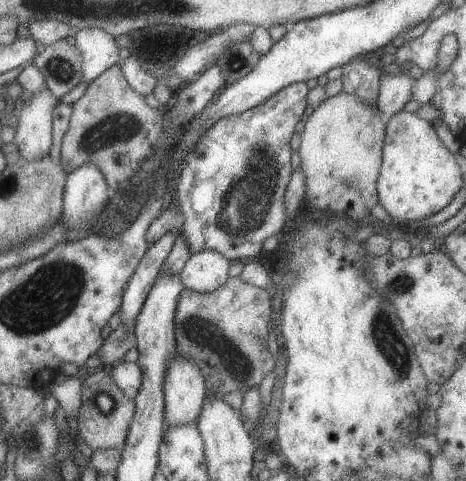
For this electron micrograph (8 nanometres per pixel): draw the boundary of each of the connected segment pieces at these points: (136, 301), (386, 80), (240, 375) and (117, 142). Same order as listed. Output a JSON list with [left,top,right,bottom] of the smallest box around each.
[[120,229,180,328],[376,69,414,120],[173,277,275,397],[60,64,162,192]]

